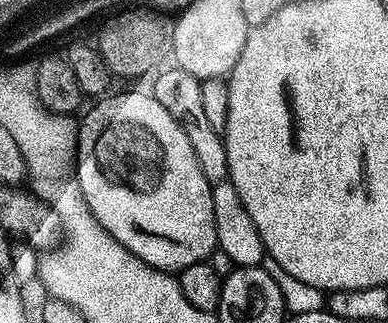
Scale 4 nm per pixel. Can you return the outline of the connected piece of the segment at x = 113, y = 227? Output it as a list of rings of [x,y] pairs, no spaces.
[[[150,91],[127,92],[124,96],[100,99],[87,112],[77,128],[75,179],[97,222],[137,258],[168,274],[207,260],[217,247],[217,226],[213,222],[213,185],[201,174],[201,162],[185,138],[185,130],[157,102]]]

